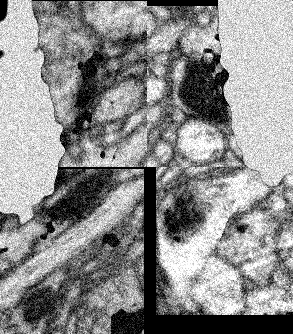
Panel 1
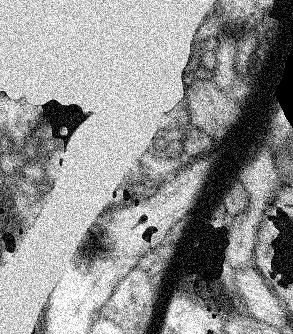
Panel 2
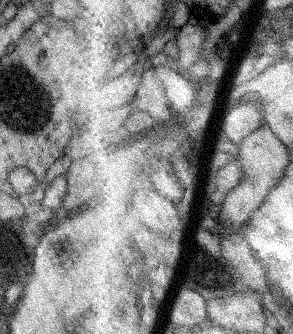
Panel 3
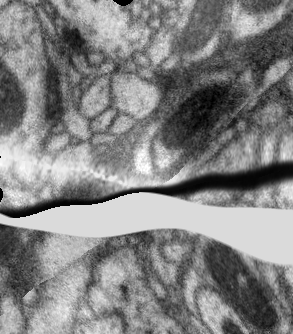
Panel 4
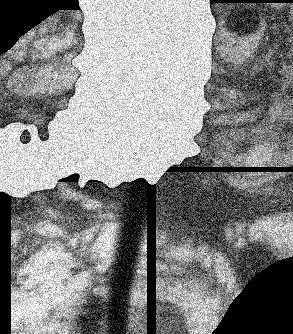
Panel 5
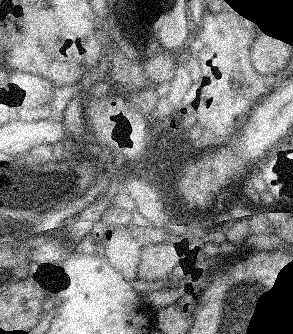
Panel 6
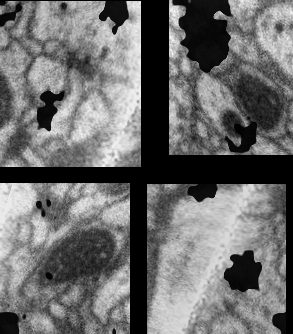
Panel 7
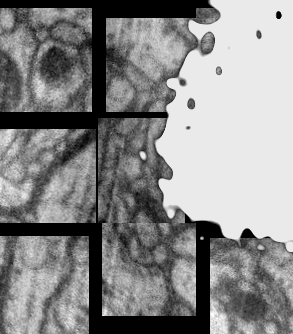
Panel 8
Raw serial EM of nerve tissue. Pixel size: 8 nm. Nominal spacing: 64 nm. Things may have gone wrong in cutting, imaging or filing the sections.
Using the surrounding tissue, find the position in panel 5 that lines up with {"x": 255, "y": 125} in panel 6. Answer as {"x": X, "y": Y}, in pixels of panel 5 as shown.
{"x": 273, "y": 181}

